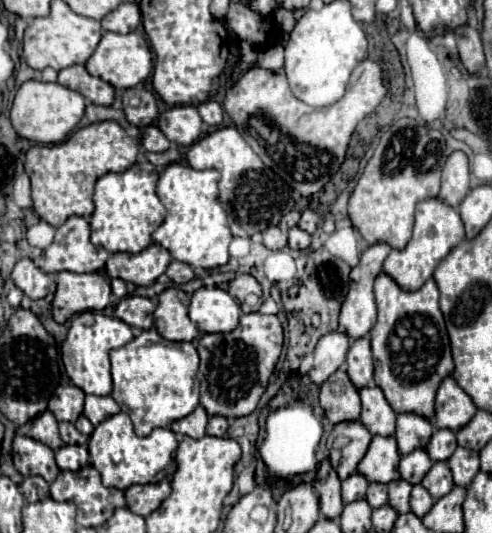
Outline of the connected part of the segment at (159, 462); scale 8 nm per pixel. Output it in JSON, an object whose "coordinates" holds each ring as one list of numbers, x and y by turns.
{"coordinates":[[124,411,112,415,110,419,104,419,94,429,88,443,92,465,100,471,102,483,106,487,116,487,116,489,128,489,130,485,136,483,158,483,168,475,172,475,176,469,176,461,174,461,176,447,178,441,170,429,154,429,146,437,138,437,134,433,128,413]]}

